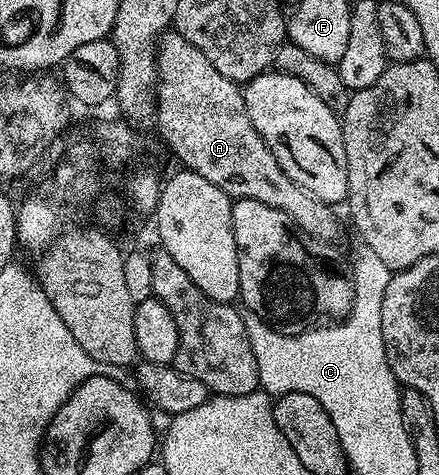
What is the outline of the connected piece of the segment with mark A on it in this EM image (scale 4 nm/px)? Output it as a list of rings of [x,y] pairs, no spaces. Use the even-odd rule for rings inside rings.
[[[165,33],[158,40],[156,52],[156,84],[154,86],[156,114],[155,130],[160,130],[164,143],[181,159],[183,166],[189,171],[198,173],[198,177],[206,177],[210,185],[218,185],[233,200],[249,199],[262,201],[262,205],[270,205],[274,209],[282,209],[294,221],[298,230],[304,232],[309,240],[321,239],[324,243],[332,243],[340,235],[340,219],[335,215],[333,204],[323,203],[318,197],[306,193],[286,173],[274,155],[262,141],[258,129],[254,129],[254,121],[246,113],[244,93],[241,84],[230,81],[230,77],[222,77],[206,56],[199,49],[194,49],[186,37],[175,33]]]

